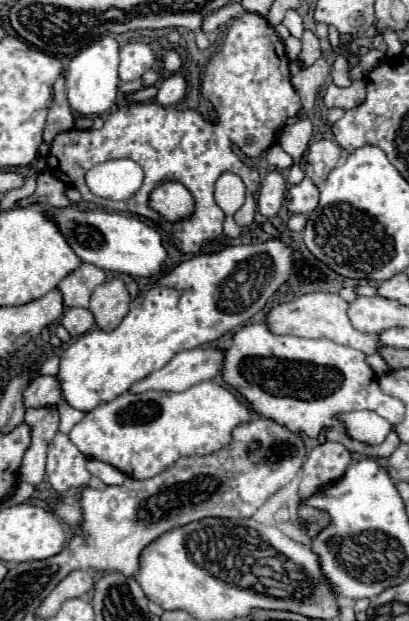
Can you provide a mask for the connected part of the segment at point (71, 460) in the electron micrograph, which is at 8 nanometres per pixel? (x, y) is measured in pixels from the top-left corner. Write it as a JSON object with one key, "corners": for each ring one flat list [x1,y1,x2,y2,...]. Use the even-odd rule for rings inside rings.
{"corners":[[66,434,54,436,48,448,46,472,56,494,64,494,70,488,80,488,90,482,84,454,80,454]]}

